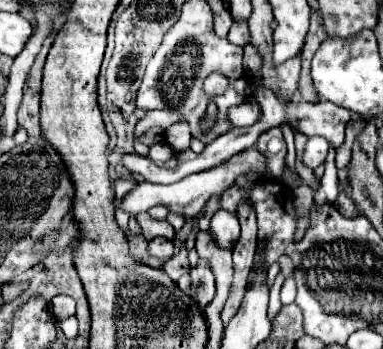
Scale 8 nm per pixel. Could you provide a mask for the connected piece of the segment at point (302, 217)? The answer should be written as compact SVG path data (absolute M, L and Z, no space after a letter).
M301 184L299 188L293 190L295 194L295 208L297 208L297 214L299 214L299 222L297 222L297 234L295 234L295 240L301 240L307 226L309 226L309 208L313 206L313 190L307 186L307 184Z

